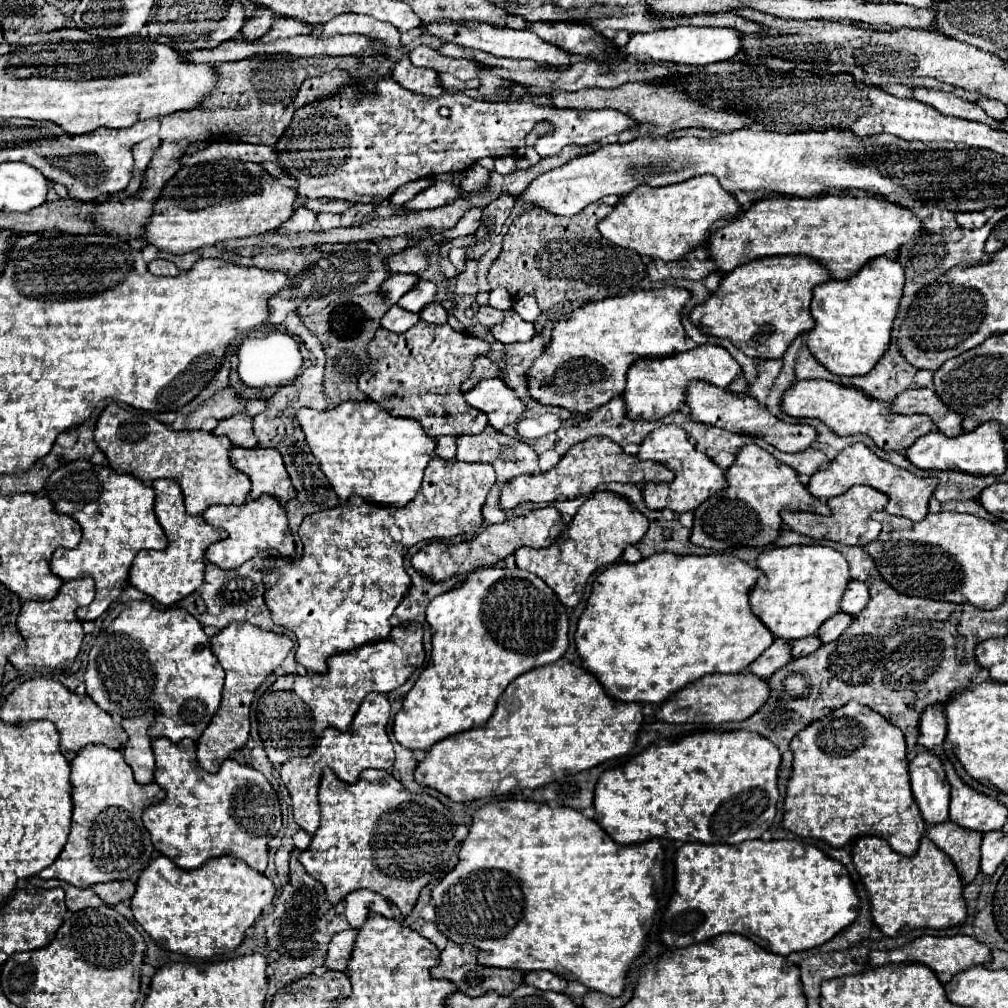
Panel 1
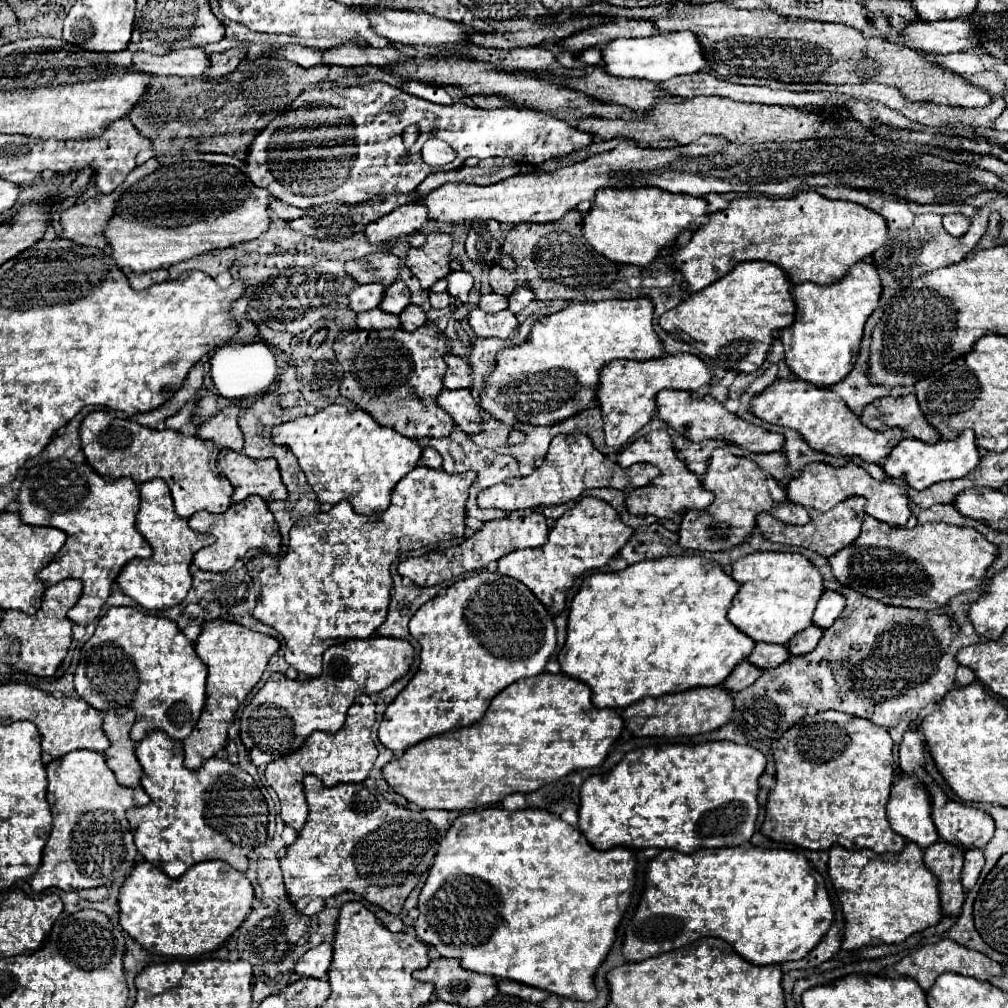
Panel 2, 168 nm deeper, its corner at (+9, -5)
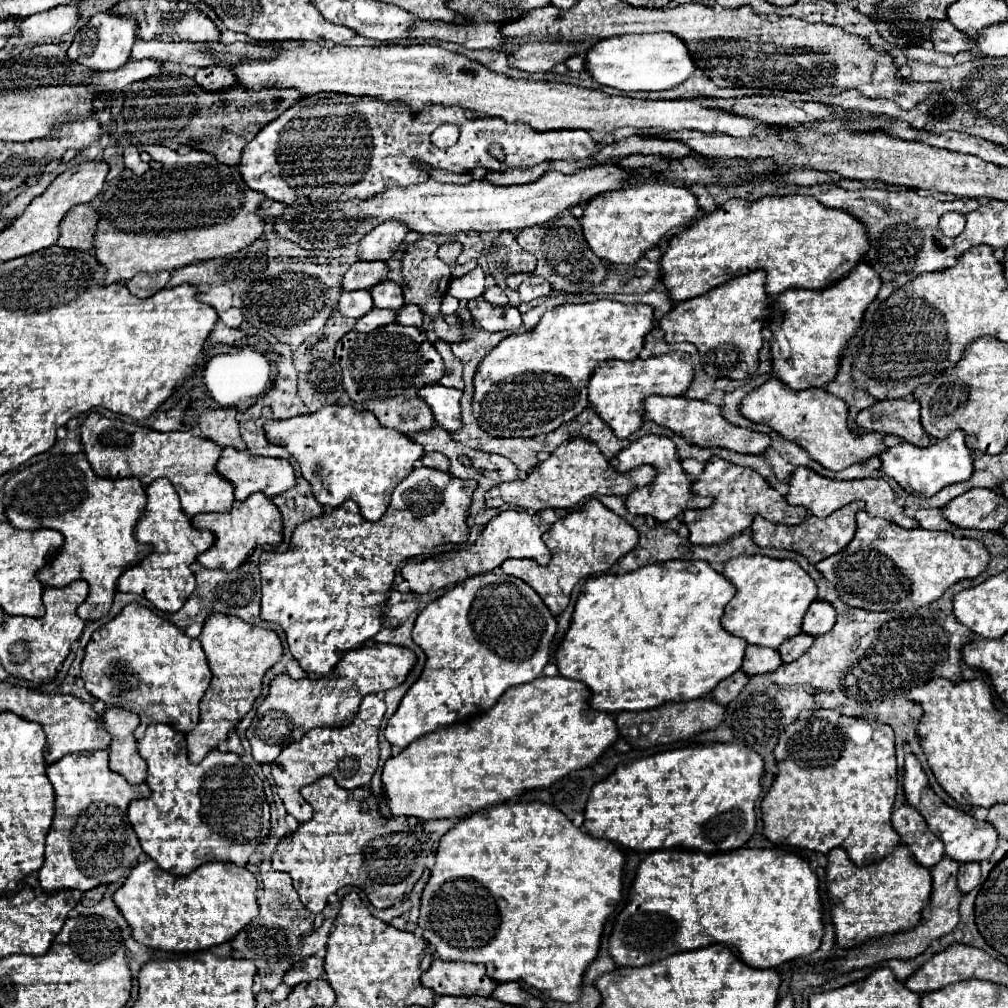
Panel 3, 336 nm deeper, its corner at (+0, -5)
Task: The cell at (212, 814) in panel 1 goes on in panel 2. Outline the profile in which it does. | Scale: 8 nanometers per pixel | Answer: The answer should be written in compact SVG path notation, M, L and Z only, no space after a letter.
M162 731L146 733L146 737L136 745L136 757L144 771L140 785L150 797L148 805L132 807L126 811L126 819L132 827L134 845L138 853L152 865L160 867L168 877L180 877L192 865L208 859L220 859L230 863L238 871L246 871L248 853L258 843L266 841L266 827L268 827L268 805L260 789L256 787L254 779L236 765L232 765L230 761L218 757L208 759L198 771L186 769L182 765L184 761L182 741L174 741Z

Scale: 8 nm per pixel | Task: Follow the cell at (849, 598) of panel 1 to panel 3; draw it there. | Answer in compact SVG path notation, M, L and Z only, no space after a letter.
M815 601L811 603L803 619L803 633L825 635L835 625L835 619L837 619L837 611L835 607L831 607L829 601Z

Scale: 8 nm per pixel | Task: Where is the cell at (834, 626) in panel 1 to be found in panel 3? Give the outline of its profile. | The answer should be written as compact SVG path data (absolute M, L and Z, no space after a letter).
M809 633L797 635L795 639L787 639L787 643L783 643L783 647L779 647L779 655L785 663L791 663L791 661L799 659L813 643L815 643L815 635L809 635Z

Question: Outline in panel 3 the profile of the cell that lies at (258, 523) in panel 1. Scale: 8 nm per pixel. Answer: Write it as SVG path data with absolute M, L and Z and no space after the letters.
M259 493L247 497L243 503L235 505L229 513L201 513L201 515L195 515L191 523L195 529L209 529L215 535L215 545L197 557L197 561L205 565L207 569L233 571L249 559L255 547L265 545L265 543L267 545L283 543L281 513L267 495L259 495Z

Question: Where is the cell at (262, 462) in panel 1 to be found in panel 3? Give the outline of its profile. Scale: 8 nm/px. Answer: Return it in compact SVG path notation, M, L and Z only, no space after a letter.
M223 447L223 453L221 453L219 463L217 463L217 471L227 481L233 483L233 487L235 487L235 499L237 501L245 501L249 495L253 495L257 491L265 493L267 497L275 497L275 495L285 493L285 491L289 491L291 487L297 485L293 467L289 465L287 459L257 457L257 455L251 455L249 451L237 451L233 447Z

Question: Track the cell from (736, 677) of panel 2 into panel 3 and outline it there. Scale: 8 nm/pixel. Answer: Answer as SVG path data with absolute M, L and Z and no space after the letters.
M737 671L737 673L733 673L731 677L727 677L723 683L719 683L719 685L715 687L715 691L711 693L711 697L713 697L717 703L727 705L727 703L731 703L731 701L741 693L741 689L747 685L749 679L751 679L751 675L747 675L747 673L743 673L743 671Z

